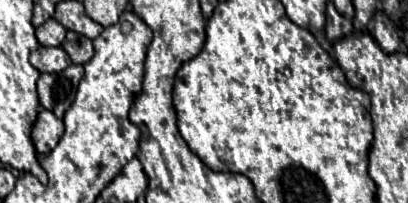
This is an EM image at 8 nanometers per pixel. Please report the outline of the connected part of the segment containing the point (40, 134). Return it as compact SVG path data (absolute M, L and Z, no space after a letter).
M40 108L36 120L32 122L32 142L34 142L34 148L40 154L46 154L46 152L50 152L58 144L62 134L64 134L62 120L56 118L54 112Z

